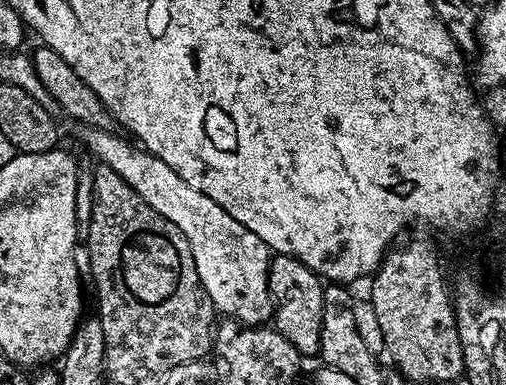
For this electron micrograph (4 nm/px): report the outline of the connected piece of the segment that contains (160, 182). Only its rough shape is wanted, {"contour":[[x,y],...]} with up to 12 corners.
{"contour":[[109,128],[80,139],[184,233],[217,312],[273,316],[272,252],[166,162]]}

